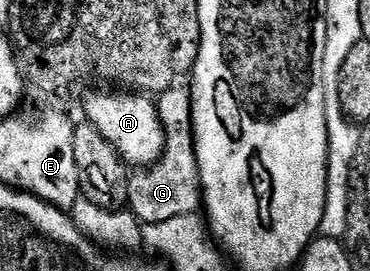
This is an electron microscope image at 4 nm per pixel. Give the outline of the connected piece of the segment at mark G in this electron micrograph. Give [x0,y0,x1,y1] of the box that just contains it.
[127,88,202,225]

